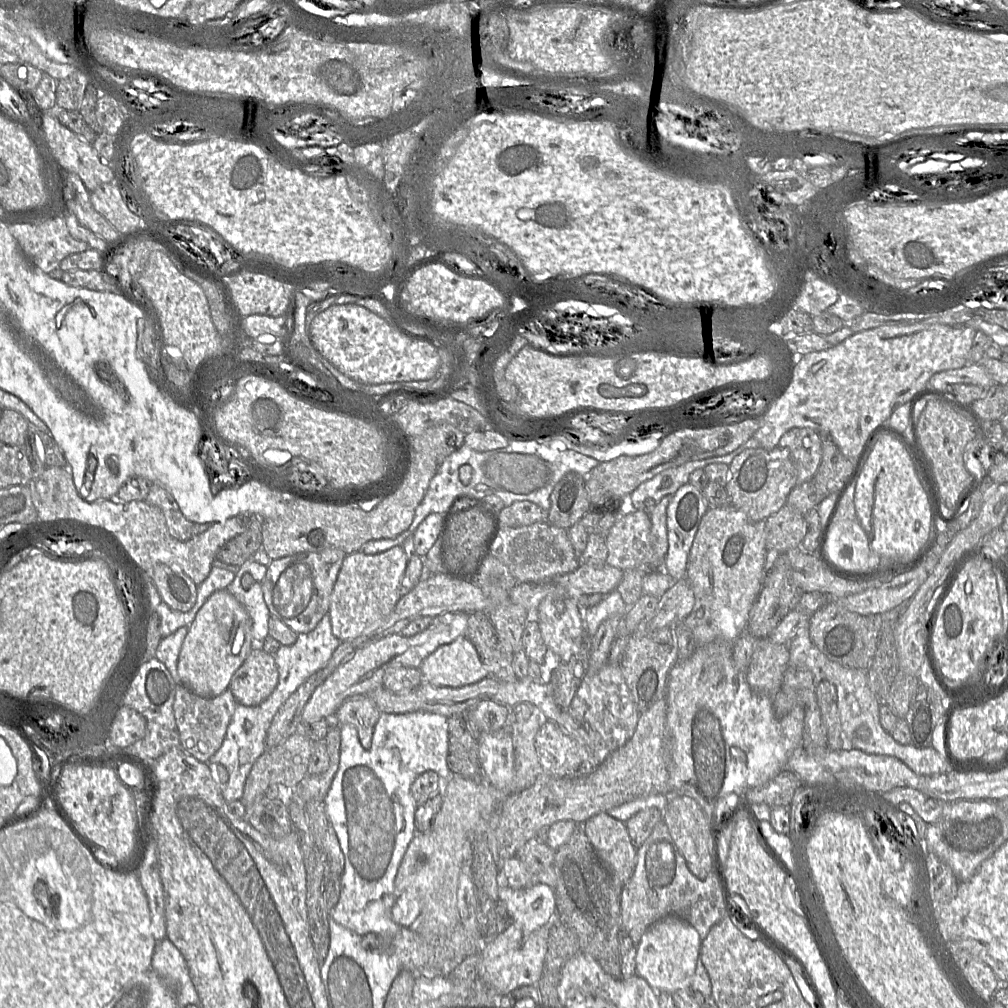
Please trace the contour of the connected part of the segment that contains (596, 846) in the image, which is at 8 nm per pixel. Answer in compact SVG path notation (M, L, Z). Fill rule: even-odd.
M603 812L585 821L582 824L582 829L601 863L622 886L626 884L635 870L637 849L631 843L625 823Z

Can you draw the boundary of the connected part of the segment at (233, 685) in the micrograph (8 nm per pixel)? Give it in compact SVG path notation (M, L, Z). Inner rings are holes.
M254 648L234 672L228 688L236 702L255 706L273 692L277 686L278 677L273 655L262 648Z

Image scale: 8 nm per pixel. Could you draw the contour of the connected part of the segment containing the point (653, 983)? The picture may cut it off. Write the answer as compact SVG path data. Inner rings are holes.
M666 916L653 923L642 935L636 950L636 974L658 993L672 994L690 987L701 949L698 932L676 916Z

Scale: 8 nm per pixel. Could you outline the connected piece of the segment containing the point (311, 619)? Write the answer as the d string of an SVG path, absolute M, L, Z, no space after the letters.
M324 549L272 560L262 585L263 598L270 615L297 634L312 631L329 611L330 596L345 556L340 549Z

